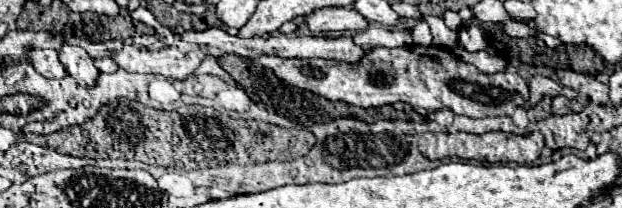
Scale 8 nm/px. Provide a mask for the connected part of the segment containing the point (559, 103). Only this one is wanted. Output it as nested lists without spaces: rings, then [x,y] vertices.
[[[562,95],[560,97],[554,97],[552,99],[552,113],[554,115],[568,115],[570,113],[570,107],[568,105],[570,105],[570,101],[566,97],[562,97]]]

